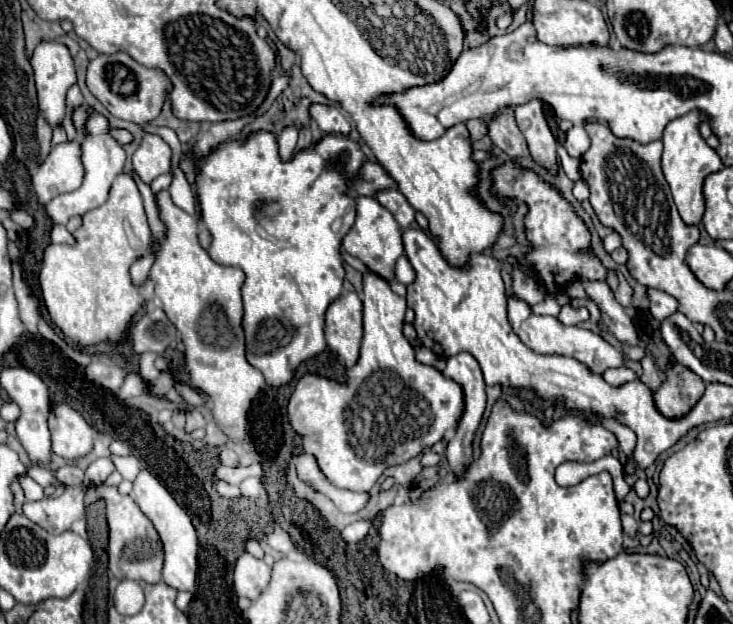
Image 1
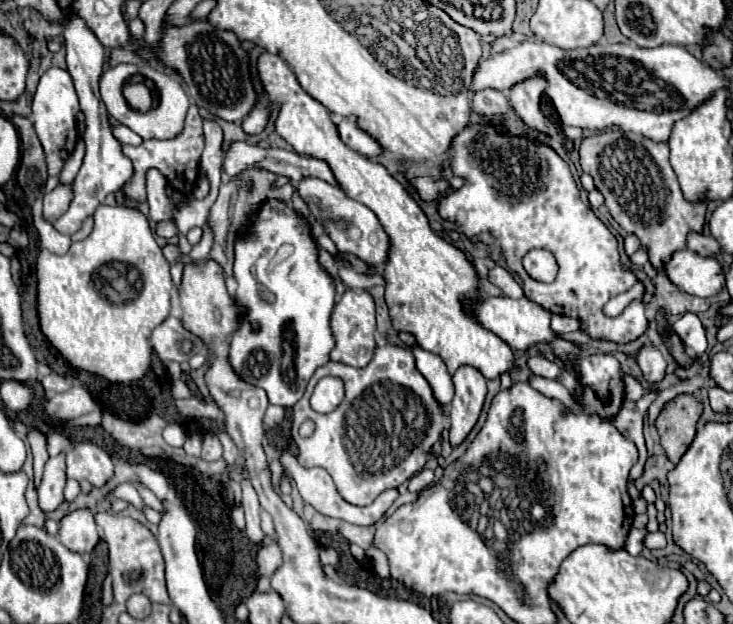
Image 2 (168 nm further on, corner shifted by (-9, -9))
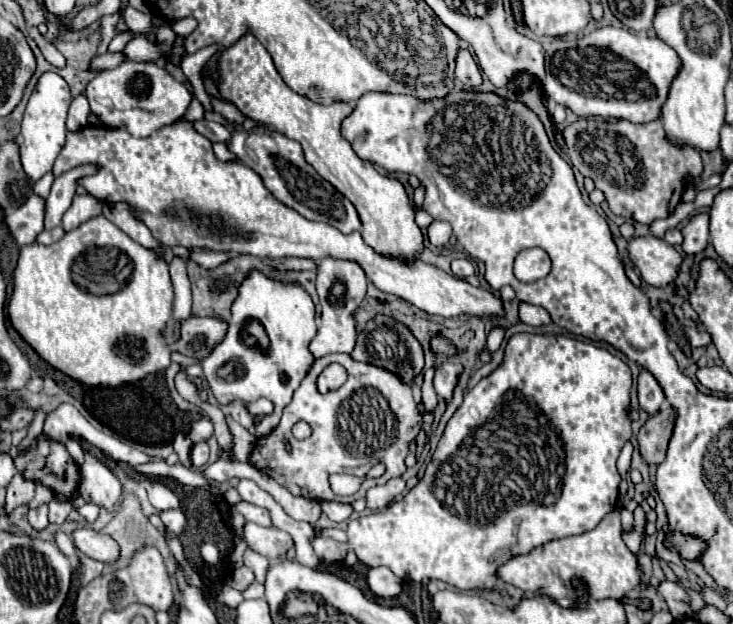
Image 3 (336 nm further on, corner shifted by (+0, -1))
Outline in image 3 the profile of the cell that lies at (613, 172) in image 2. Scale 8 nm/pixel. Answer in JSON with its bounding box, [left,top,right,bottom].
[561,117,703,225]

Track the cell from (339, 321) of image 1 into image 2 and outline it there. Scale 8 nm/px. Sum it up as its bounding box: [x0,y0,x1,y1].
[330,289,376,367]

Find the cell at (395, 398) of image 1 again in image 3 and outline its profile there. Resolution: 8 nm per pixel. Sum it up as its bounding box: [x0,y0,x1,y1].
[249,353,421,503]

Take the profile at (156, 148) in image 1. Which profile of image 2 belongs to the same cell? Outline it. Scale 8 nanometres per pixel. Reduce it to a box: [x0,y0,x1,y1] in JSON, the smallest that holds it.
[146,169,174,221]

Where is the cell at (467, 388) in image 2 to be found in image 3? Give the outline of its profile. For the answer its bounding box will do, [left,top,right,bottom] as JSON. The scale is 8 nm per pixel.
[433,361,461,401]

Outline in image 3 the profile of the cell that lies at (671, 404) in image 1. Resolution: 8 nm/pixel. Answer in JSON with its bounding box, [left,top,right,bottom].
[639,407,675,465]

